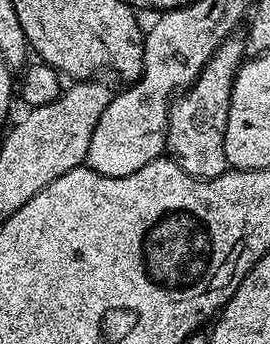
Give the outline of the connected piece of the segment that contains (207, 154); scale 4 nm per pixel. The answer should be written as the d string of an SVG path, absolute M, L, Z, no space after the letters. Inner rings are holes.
M238 36L225 38L195 82L170 103L166 144L169 153L182 165L184 172L194 178L215 178L228 168L224 156L224 128L228 126L228 104L234 78L243 61L243 39Z

